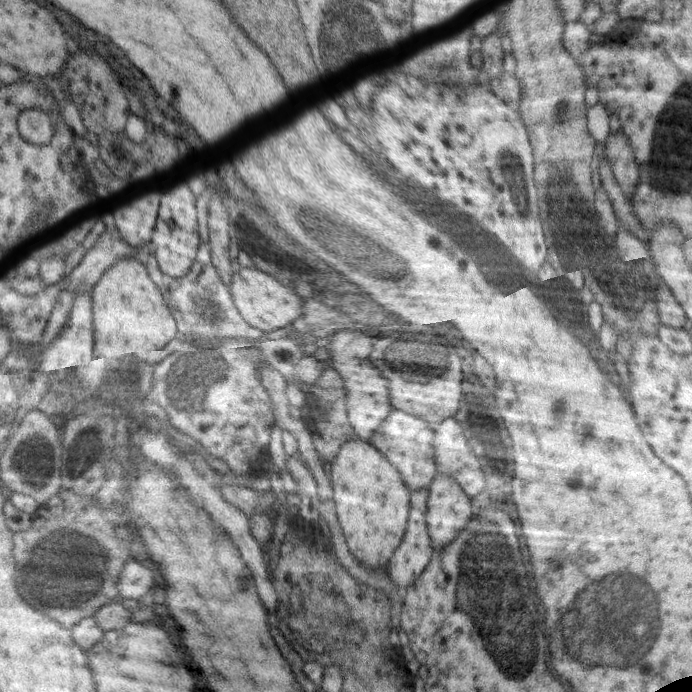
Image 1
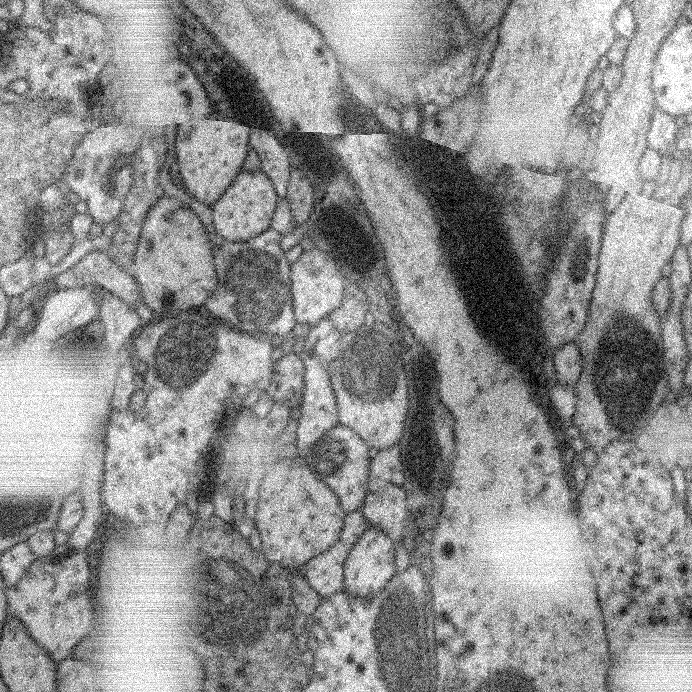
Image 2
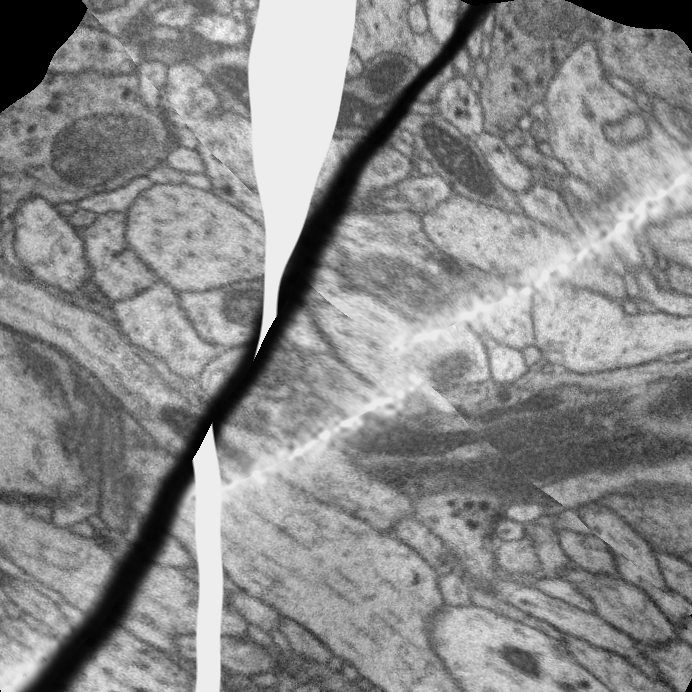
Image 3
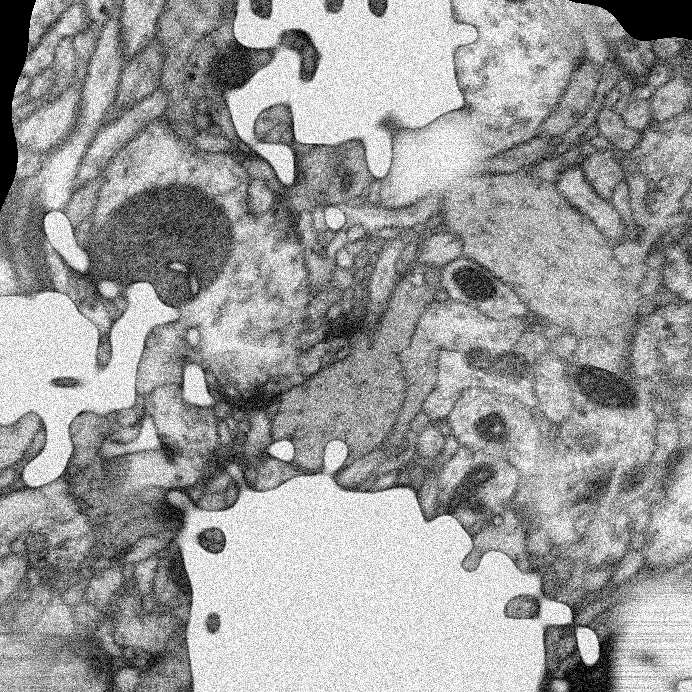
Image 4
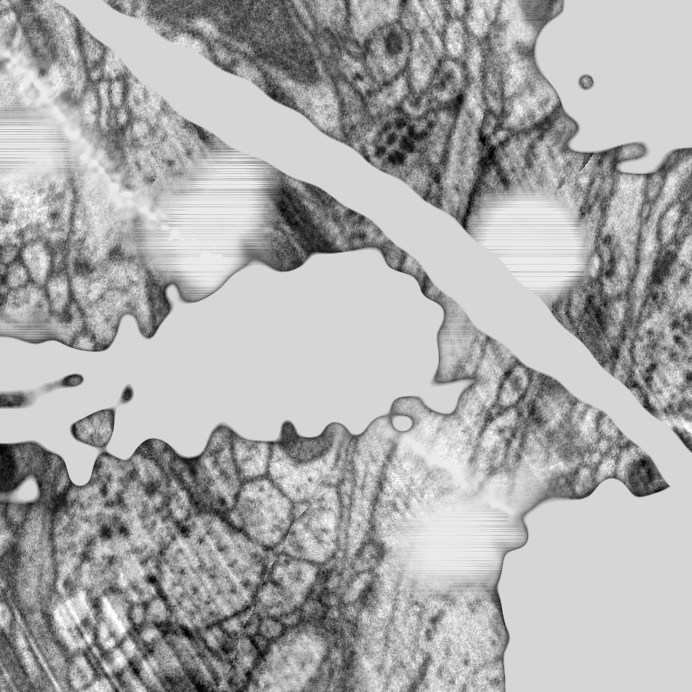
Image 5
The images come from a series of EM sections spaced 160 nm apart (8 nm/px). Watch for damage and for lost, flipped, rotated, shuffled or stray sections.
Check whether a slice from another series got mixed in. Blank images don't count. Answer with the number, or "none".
4

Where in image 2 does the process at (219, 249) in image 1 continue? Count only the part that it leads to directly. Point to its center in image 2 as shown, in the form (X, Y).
(301, 201)

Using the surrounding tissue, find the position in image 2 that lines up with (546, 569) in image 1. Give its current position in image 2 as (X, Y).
(448, 629)

